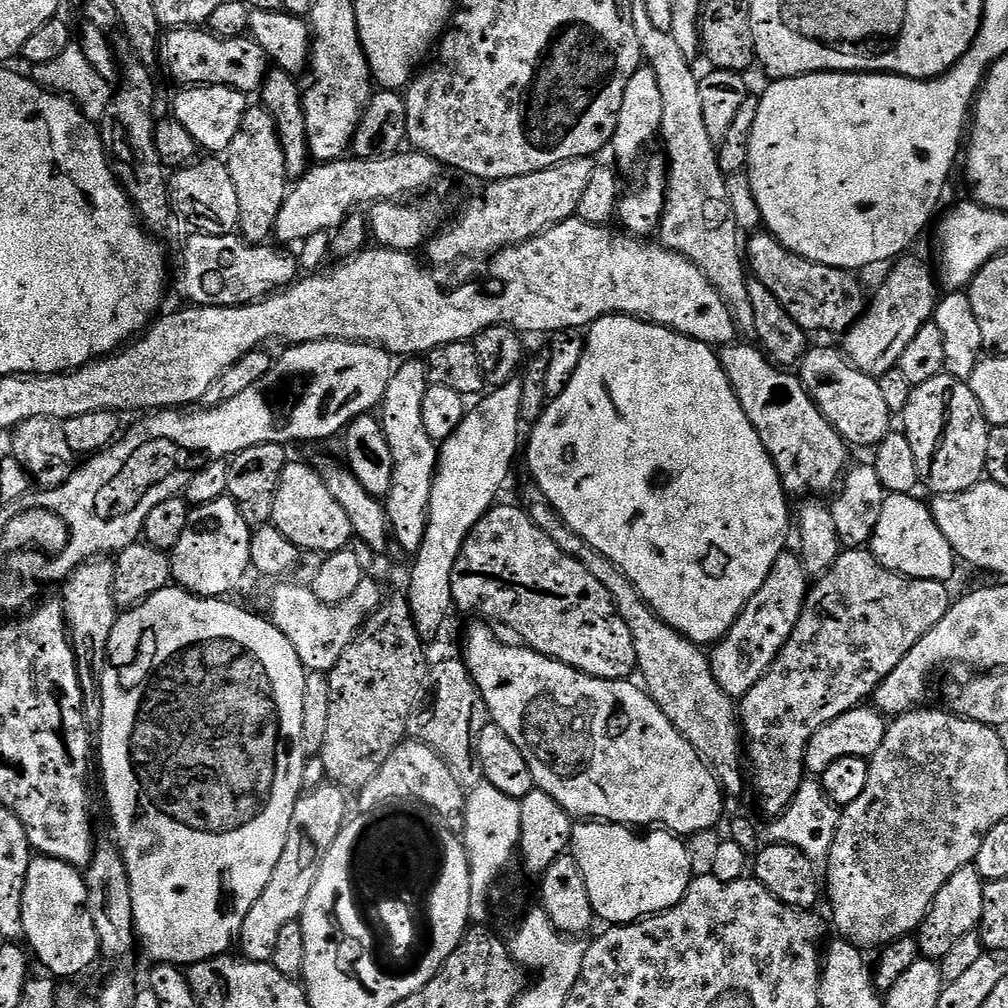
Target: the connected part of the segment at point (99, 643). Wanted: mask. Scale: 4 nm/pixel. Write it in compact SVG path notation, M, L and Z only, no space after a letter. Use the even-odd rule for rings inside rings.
M93 558L79 564L75 570L63 581L64 596L62 603L64 606L64 620L68 624L68 636L72 640L72 649L76 652L76 665L79 668L80 685L84 694L84 713L89 729L99 729L102 718L102 694L100 693L100 674L106 663L106 653L110 634L116 625L118 609L114 602L114 570L116 561L112 558Z

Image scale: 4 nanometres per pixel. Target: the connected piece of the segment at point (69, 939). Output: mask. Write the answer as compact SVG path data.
M40 856L33 859L24 891L24 940L31 955L35 959L37 956L41 966L49 968L53 972L49 973L56 978L76 976L98 960L100 939L94 928L92 909L88 906L88 882L82 875L81 869L73 864L67 864L66 861L56 860L53 856Z

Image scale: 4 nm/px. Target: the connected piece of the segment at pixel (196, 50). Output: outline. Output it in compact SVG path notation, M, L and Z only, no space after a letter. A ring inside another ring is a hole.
M183 26L176 28L173 32L165 31L160 42L159 67L165 68L180 86L211 86L223 84L226 88L237 88L245 94L252 94L252 91L259 89L264 77L270 70L270 61L264 52L250 38L239 40L223 40L213 36L211 32L200 26Z

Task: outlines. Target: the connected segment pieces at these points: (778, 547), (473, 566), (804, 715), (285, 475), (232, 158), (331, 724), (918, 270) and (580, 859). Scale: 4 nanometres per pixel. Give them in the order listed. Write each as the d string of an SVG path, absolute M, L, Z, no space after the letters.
M623 314L603 316L601 320L594 321L587 329L582 362L578 362L578 370L574 370L574 378L570 378L570 386L566 386L566 390L562 390L562 394L549 399L540 419L535 421L531 428L532 433L529 436L527 433L526 436L526 442L528 438L528 472L532 475L533 482L536 483L533 484L535 491L541 492L545 496L548 505L559 514L562 522L566 522L566 526L570 526L570 530L574 530L574 534L578 534L578 538L582 538L594 550L598 550L606 558L610 558L610 562L617 564L626 574L626 578L630 578L630 582L634 582L638 594L642 594L642 598L651 606L656 616L665 620L674 630L682 633L687 640L692 640L701 646L711 646L721 640L730 630L730 626L734 626L734 622L740 611L746 606L746 602L750 602L750 598L754 598L754 594L758 594L758 590L762 590L762 582L766 582L766 578L774 566L774 558L778 558L781 552L785 551L787 544L784 543L788 540L788 528L790 532L790 512L788 516L789 497L784 491L784 484L780 480L778 470L774 466L766 446L762 446L762 438L758 438L758 430L754 430L750 418L746 418L746 410L742 410L742 402L736 401L736 395L730 386L730 378L726 378L726 370L720 369L719 355L714 354L713 349L704 345L702 341L683 336L681 332L676 332L673 328L666 328L663 324L654 324L643 318Z
M497 503L470 530L454 562L452 602L464 612L477 612L480 615L477 617L485 621L501 620L524 639L521 641L527 647L587 676L626 680L637 671L634 638L630 638L630 630L626 622L622 622L610 594L606 594L605 588L594 579L590 570L586 570L586 566L582 566L582 562L554 546L523 507Z
M864 548L841 551L826 575L809 587L794 634L790 634L786 646L782 646L770 670L754 690L738 700L738 719L750 765L750 784L756 787L756 800L768 818L780 816L794 802L800 784L806 779L804 755L808 740L814 738L822 726L834 722L834 718L861 707L867 701L864 699L867 696L869 699L876 687L892 673L894 666L910 654L914 642L942 622L942 614L946 614L953 602L953 597L948 596L948 587L942 580L915 580L892 572Z
M289 462L282 470L282 478L274 494L274 510L270 522L305 553L341 552L354 540L350 518L346 518L344 507L334 499L330 490L326 490L321 473L296 462Z
M250 106L242 114L226 153L226 163L238 194L239 235L251 245L263 245L267 236L273 235L276 218L290 189L290 177L276 123L262 106Z
M403 595L396 596L393 600L385 599L368 617L350 646L346 646L342 658L338 658L331 672L327 673L330 682L330 710L327 711L326 738L322 741L319 755L331 783L345 790L358 790L366 786L366 782L378 774L382 762L386 762L386 758L390 758L392 751L408 736L412 707L419 696L421 699L430 667L430 660L424 657L424 644L425 641L416 632L407 599Z
M905 254L887 269L888 277L880 284L876 297L871 297L859 320L843 333L842 351L862 374L879 378L900 367L900 359L918 330L937 315L938 280L931 263L919 260L913 254Z
M576 822L572 825L570 854L586 878L586 890L590 894L590 906L597 917L605 920L605 925L619 926L635 924L649 916L657 916L668 908L673 908L688 892L694 877L687 857L688 845L679 835L667 830L652 830L649 836L639 836L639 831L622 824L607 822Z

